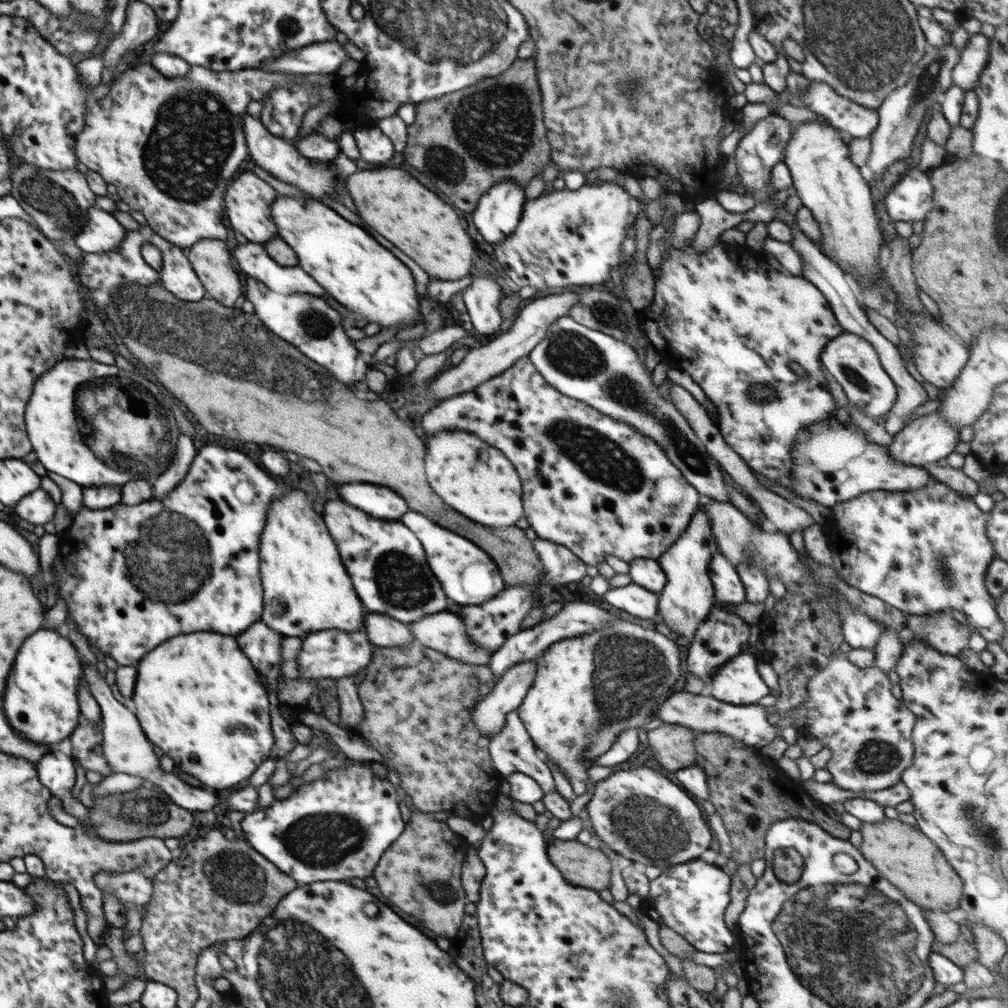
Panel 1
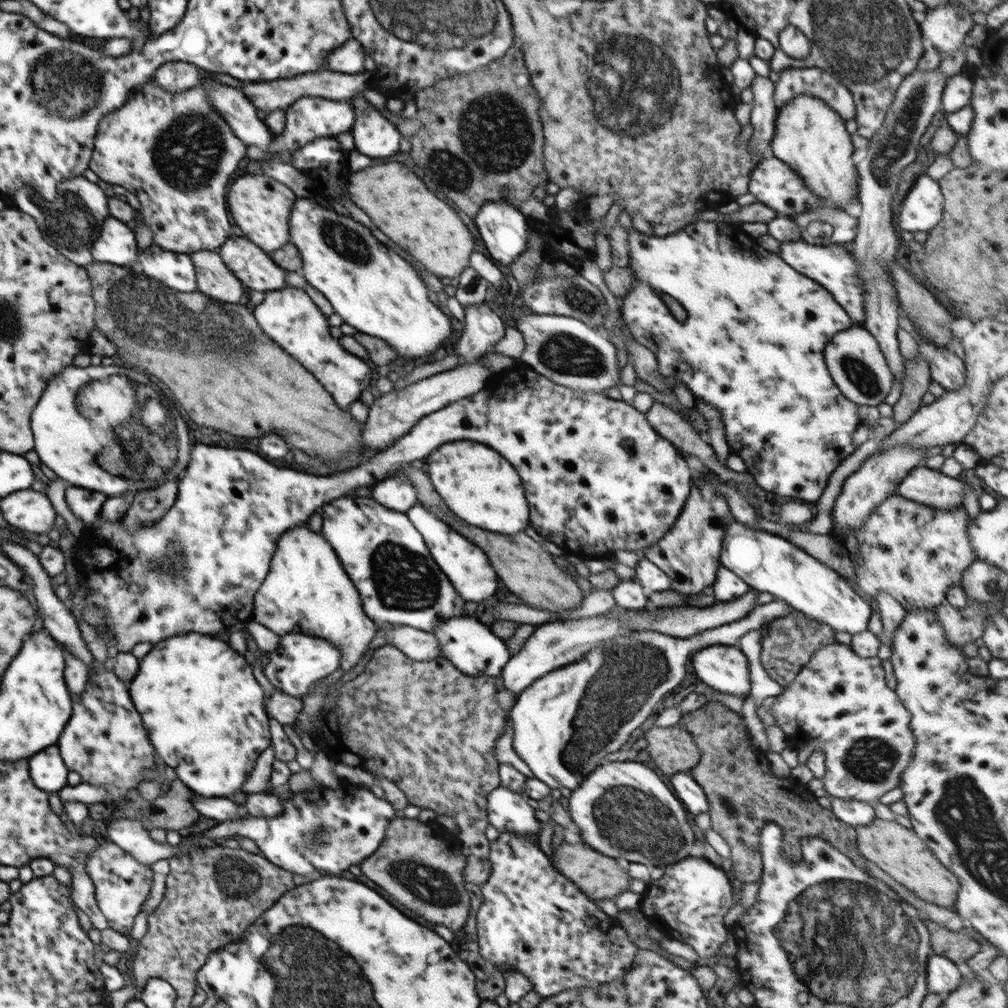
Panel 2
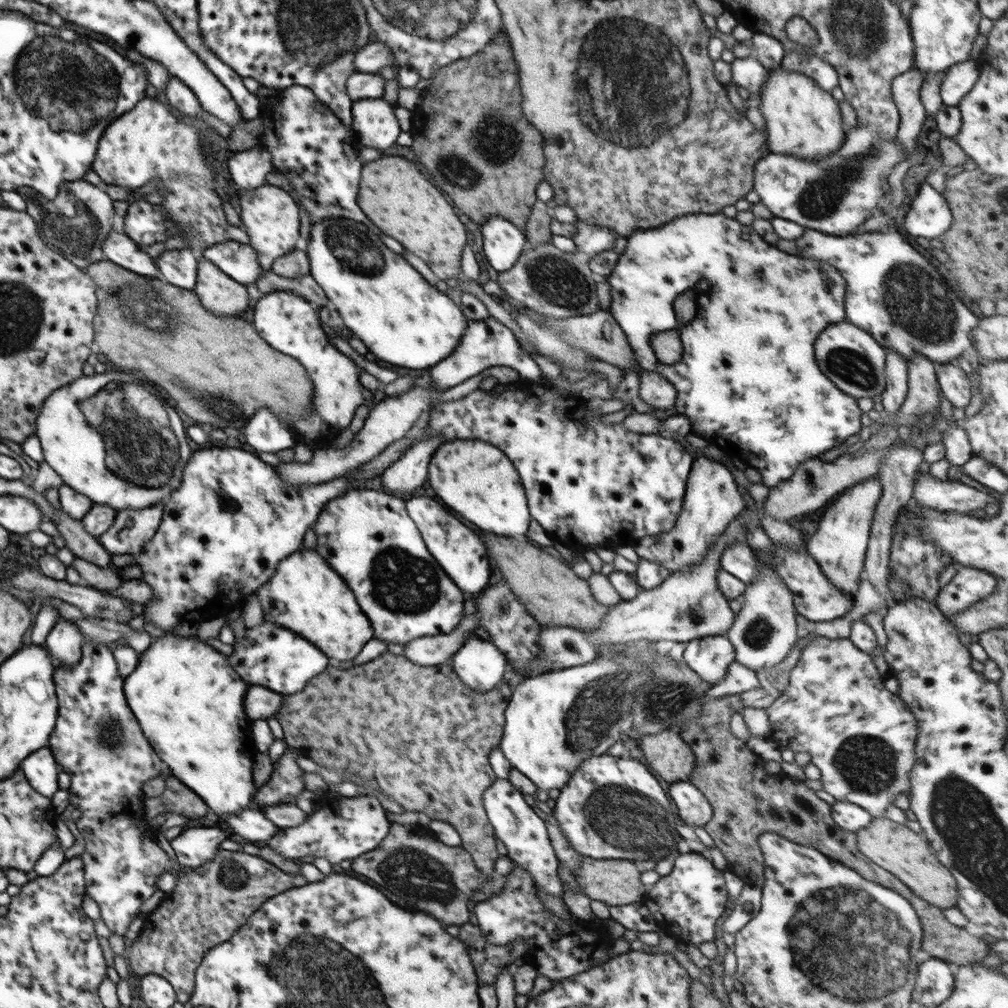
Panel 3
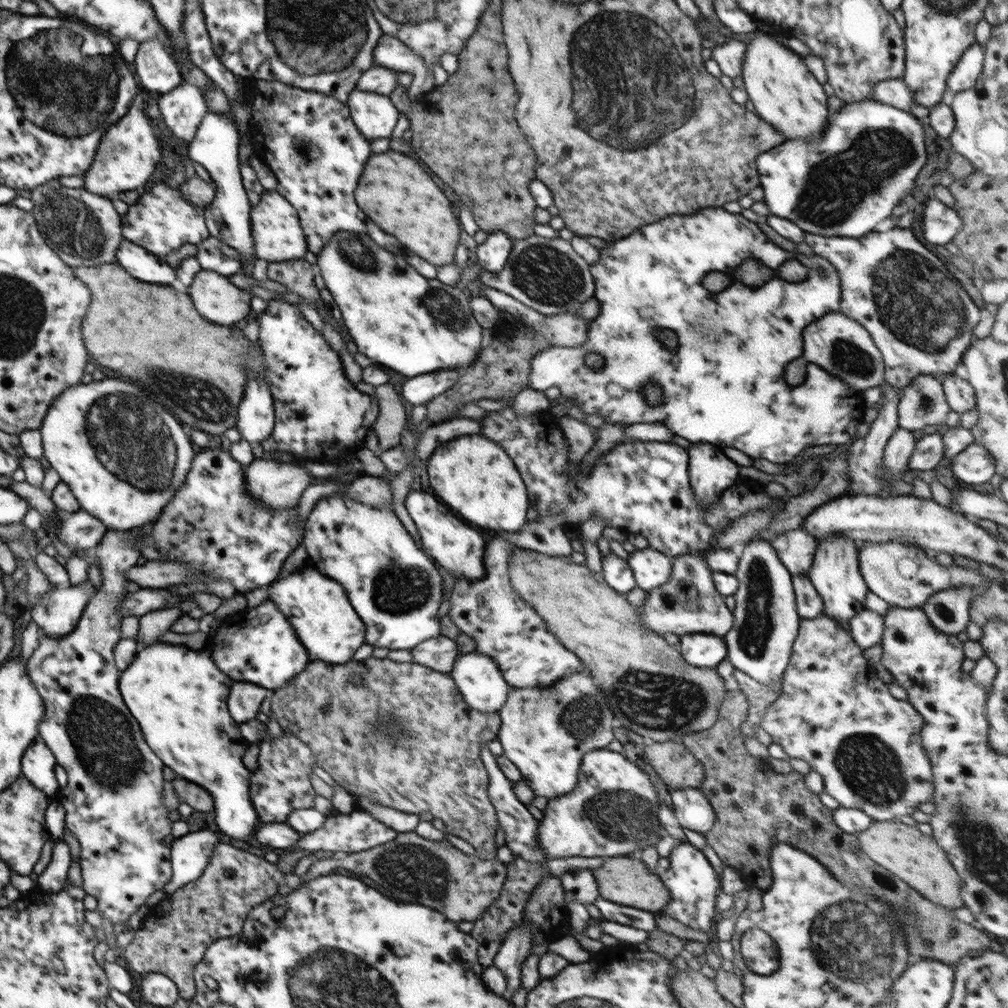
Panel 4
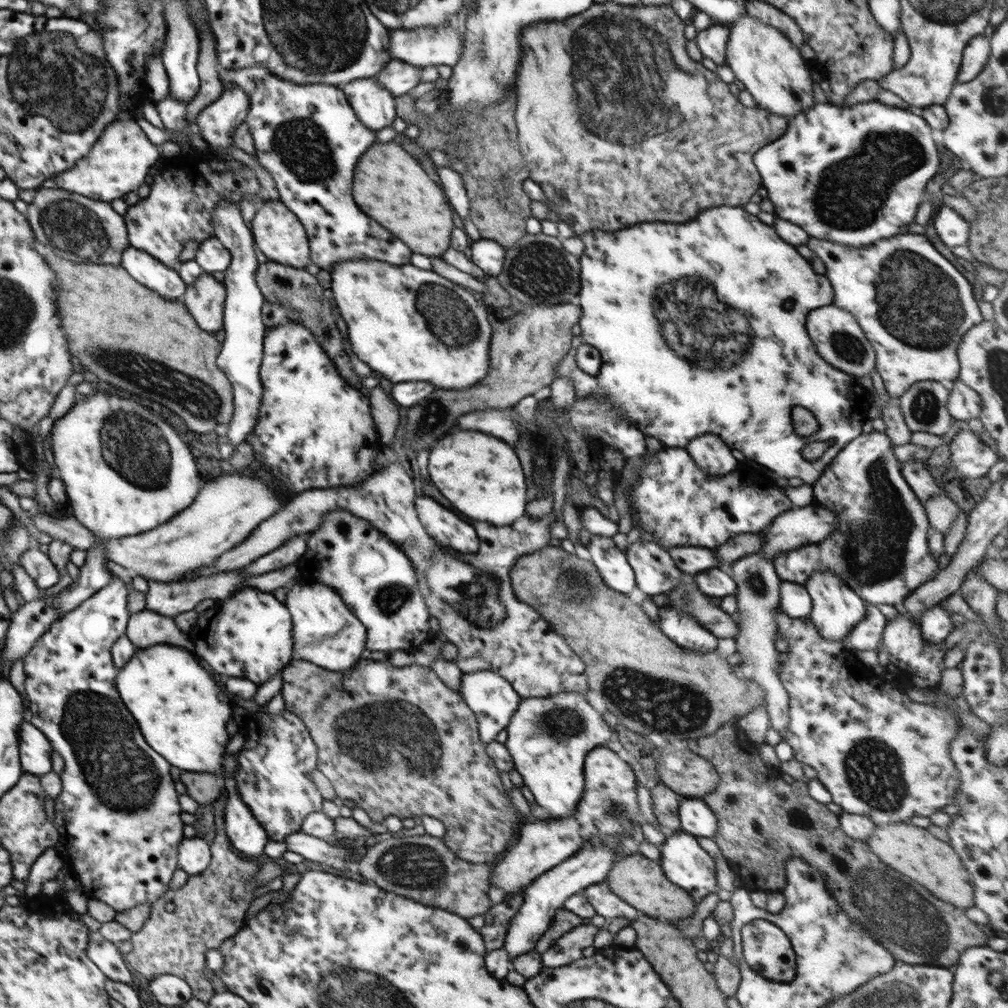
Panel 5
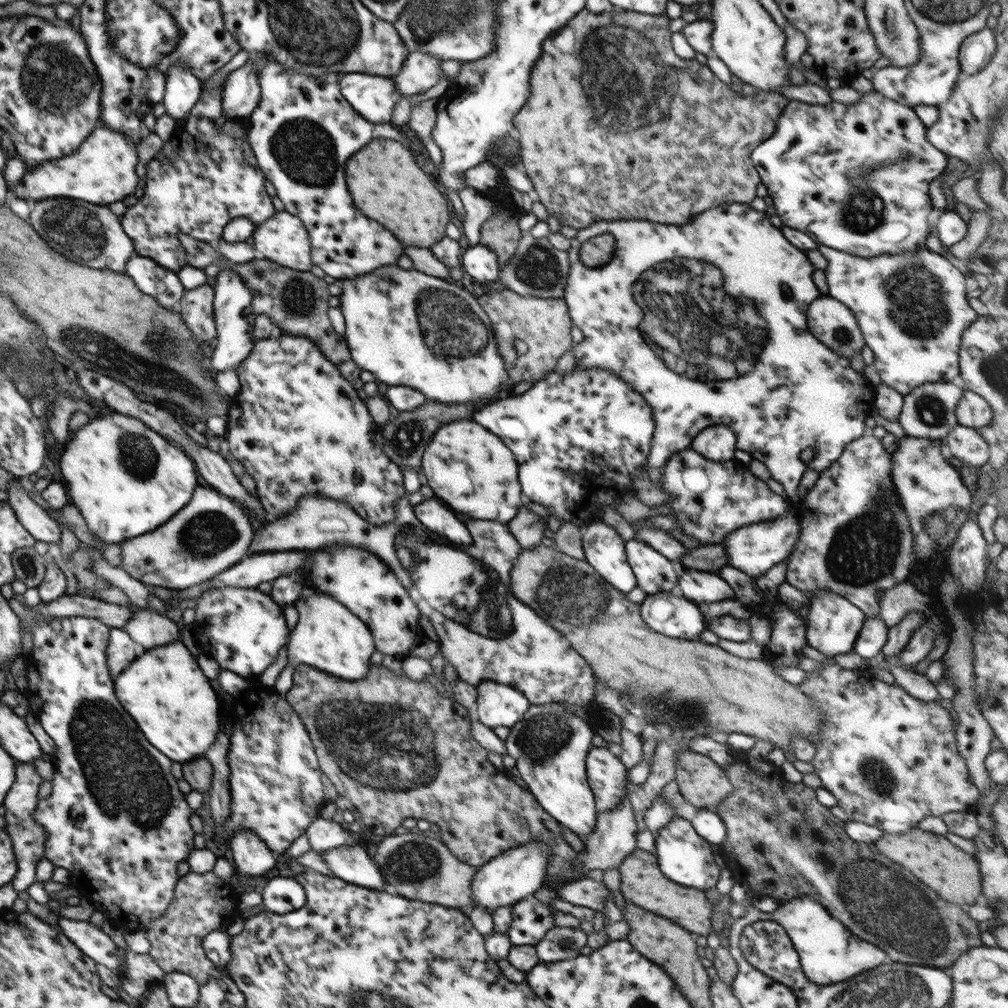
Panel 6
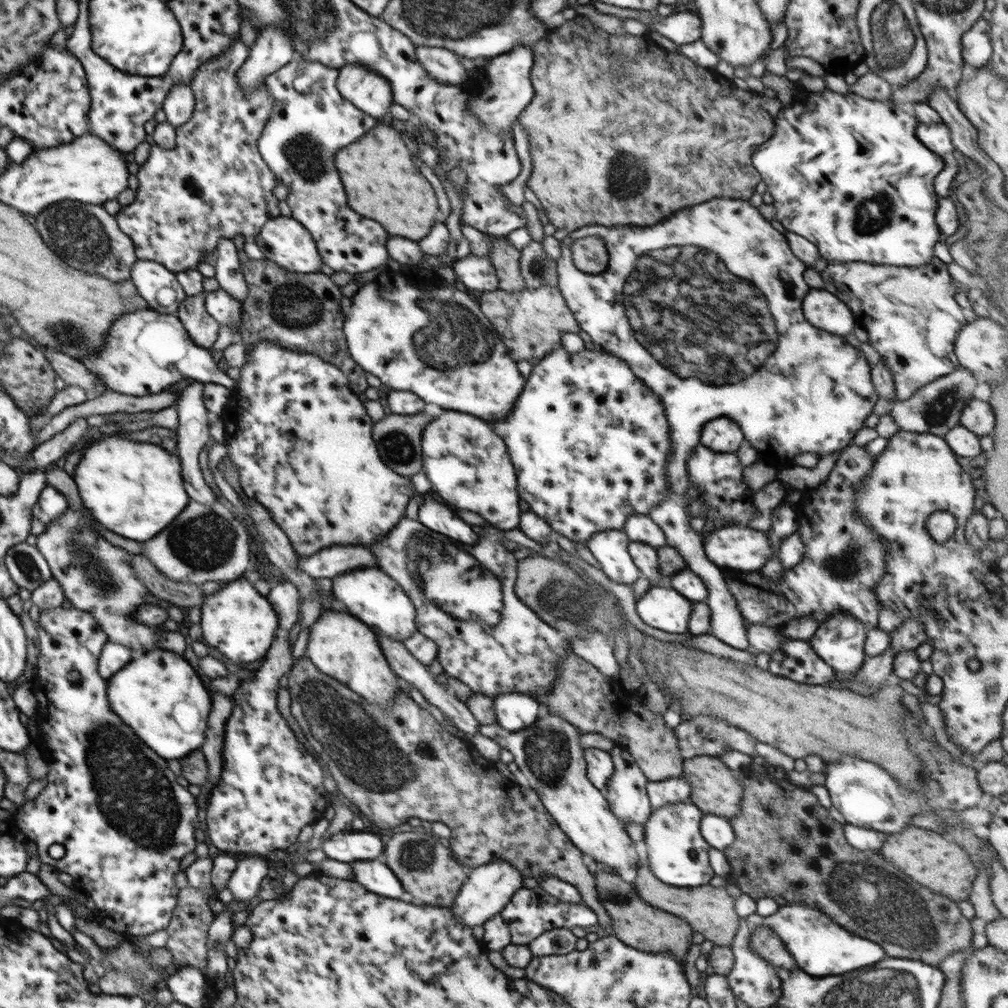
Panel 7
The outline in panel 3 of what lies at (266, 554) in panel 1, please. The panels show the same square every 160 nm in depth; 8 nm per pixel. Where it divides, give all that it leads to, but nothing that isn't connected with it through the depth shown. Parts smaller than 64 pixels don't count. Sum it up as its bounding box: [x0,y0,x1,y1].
[255,549,374,662]

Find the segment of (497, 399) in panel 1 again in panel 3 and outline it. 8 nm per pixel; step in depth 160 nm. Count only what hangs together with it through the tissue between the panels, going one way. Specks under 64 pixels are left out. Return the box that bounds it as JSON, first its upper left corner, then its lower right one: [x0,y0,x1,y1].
[133,378,694,633]

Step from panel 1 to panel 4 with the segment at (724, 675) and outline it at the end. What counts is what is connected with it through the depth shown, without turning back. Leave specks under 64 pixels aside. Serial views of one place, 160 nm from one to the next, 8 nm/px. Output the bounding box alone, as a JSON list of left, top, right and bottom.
[678,632,727,668]

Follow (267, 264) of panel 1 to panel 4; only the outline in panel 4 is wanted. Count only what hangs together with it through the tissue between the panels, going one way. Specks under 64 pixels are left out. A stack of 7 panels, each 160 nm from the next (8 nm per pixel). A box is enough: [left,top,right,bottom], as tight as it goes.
[195,236,243,278]

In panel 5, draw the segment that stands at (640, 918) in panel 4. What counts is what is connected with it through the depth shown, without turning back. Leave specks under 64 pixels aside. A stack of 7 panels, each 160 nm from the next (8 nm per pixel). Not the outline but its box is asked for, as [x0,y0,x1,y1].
[582,881,642,921]

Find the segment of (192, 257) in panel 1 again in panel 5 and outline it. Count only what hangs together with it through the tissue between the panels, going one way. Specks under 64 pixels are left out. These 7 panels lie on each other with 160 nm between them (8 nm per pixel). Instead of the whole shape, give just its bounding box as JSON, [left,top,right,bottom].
[181,273,226,333]

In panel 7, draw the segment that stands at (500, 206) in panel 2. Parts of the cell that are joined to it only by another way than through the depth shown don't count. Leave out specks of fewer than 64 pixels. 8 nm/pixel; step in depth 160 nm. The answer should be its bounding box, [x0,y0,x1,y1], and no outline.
[453,253,499,293]

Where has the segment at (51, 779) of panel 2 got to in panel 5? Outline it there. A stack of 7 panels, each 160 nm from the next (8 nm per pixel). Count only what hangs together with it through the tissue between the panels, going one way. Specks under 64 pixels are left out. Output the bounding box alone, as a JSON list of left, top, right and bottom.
[19,720,52,778]

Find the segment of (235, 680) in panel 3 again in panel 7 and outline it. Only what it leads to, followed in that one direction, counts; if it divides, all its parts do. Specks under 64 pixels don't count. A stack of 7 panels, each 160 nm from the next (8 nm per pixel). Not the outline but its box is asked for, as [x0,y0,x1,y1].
[107,648,269,903]

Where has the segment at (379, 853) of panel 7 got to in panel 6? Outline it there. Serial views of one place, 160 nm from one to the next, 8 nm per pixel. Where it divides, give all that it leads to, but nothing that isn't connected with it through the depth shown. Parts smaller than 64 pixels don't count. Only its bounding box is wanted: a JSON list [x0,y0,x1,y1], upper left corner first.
[305,816,364,853]

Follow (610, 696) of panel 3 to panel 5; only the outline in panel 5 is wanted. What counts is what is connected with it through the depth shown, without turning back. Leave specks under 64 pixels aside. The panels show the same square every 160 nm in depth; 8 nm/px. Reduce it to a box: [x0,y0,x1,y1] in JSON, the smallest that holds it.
[504,691,613,817]

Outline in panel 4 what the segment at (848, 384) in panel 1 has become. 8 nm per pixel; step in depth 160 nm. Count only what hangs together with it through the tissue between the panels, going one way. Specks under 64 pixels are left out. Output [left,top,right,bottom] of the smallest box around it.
[804,312,885,391]

